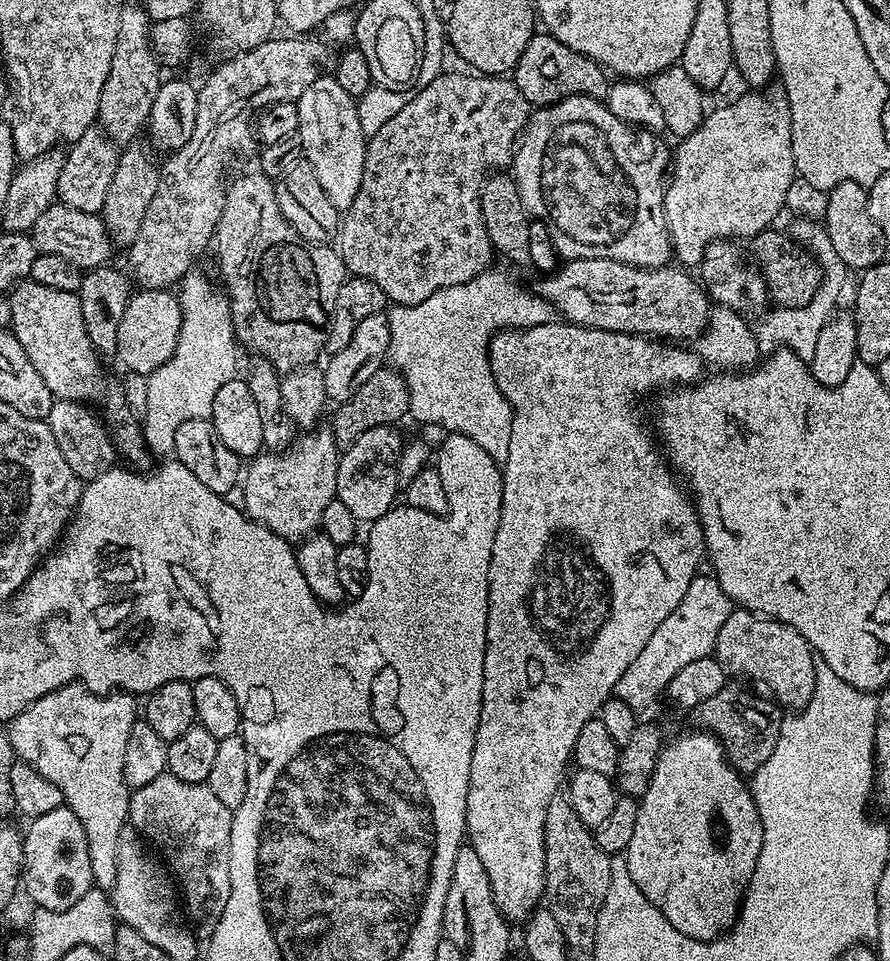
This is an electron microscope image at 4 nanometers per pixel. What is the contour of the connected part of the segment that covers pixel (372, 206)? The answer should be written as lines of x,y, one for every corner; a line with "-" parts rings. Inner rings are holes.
444,70
425,89
415,89
412,99
406,102
406,106
403,106
402,110
399,110
398,114
395,114
390,122
386,122
377,133
367,137
362,184
358,189
358,194
354,197
354,202
350,203
340,222
338,251
340,257
344,259
345,269
353,276
361,276
376,283
382,289
382,294
386,294
393,305
426,302
426,298
430,298
430,294
434,294
446,286
458,286
470,282
474,277
489,271
491,264
488,263
491,262
492,256
494,257
494,249
480,209
480,190
489,174
507,169
511,165
512,158
516,155
517,143
528,126
530,105
526,98
522,98
522,90
518,90
515,79
505,78
500,74
464,72

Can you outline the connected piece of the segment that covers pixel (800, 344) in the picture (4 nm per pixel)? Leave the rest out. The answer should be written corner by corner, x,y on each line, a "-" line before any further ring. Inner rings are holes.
817,260
820,269
823,272
822,282
818,286
818,291
814,297
806,304
800,307
773,307
767,311
760,319
760,324
756,324
754,331
756,341
761,355
772,355
784,347
789,351
798,354
800,360
810,362
814,356
815,343
822,332
822,326
828,324
831,319
830,313
836,306
838,298
846,284
850,270
839,260

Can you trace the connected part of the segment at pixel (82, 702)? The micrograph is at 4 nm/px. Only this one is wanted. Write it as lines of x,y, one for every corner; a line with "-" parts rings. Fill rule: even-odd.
79,682
63,684
58,690
38,698
22,714
7,725
8,737
16,751
17,761
34,766
42,778
54,782
62,790
67,808
78,814
82,830
86,830
86,847
90,849
92,882
97,888
111,890
118,876
118,846
122,830
128,824
128,798
130,790
122,774
126,754
126,741
138,719
137,697
123,690
97,694

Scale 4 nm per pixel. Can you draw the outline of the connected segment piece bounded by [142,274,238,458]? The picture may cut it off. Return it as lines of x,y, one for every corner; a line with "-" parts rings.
189,274
178,285
182,326
174,354
156,372
146,377
142,431
149,449
160,458
174,453
174,430
182,422
207,420
211,417
214,398
226,382
237,379
236,348
238,341
232,329
232,313
223,295
212,289
204,276

